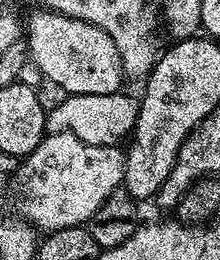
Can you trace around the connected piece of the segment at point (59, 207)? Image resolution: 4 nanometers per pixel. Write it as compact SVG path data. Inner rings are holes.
M69 132L47 134L33 153L22 159L19 190L23 193L23 214L36 231L50 232L82 226L123 185L125 154L118 145L97 147L85 144Z

